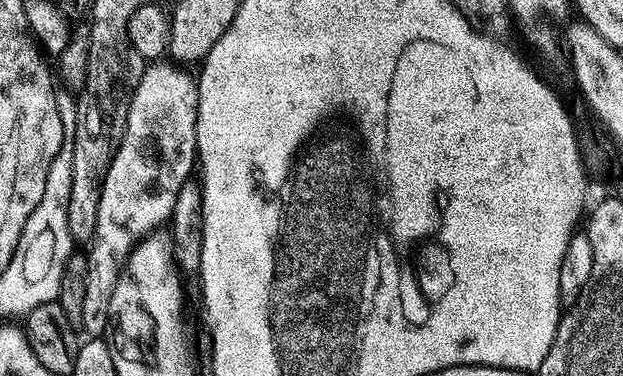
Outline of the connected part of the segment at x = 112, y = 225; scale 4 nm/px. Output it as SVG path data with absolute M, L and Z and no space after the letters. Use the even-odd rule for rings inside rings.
M152 62L147 65L142 74L142 78L138 82L138 90L134 90L134 98L130 102L130 114L126 122L126 134L122 138L122 142L118 146L118 150L114 154L114 162L110 162L110 170L106 174L106 182L102 186L102 198L98 202L98 226L94 230L94 238L90 242L87 249L88 257L88 273L86 274L86 299L82 305L82 332L88 338L100 338L109 331L110 328L110 298L114 294L114 286L118 282L120 273L124 271L125 264L128 263L128 256L132 253L132 249L140 243L144 237L149 236L156 229L161 227L160 223L171 221L172 211L174 210L174 202L178 202L178 190L182 190L182 186L193 175L194 169L198 164L196 155L196 119L198 118L198 94L200 86L195 75L192 76L187 72L187 67L181 66L176 62Z

